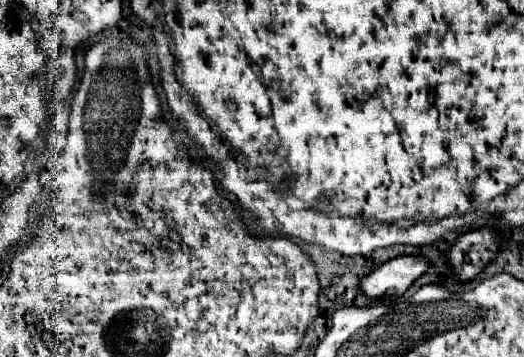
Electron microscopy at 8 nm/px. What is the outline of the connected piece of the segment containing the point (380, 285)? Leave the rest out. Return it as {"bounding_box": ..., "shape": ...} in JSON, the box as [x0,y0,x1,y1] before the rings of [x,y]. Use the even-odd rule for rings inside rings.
{"bounding_box":[360,256,428,298],"shape":[[[400,256],[378,266],[360,280],[360,292],[366,298],[382,298],[386,294],[402,296],[410,284],[428,268],[422,256]]]}

